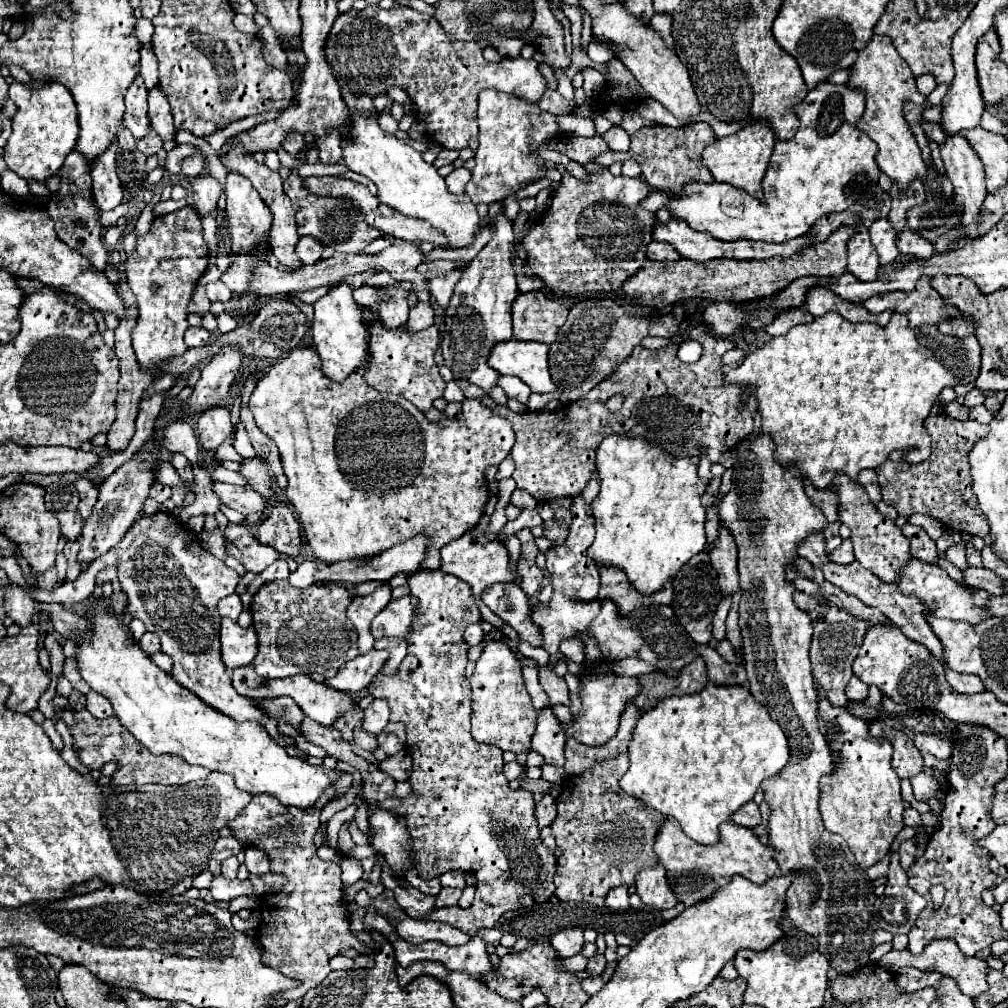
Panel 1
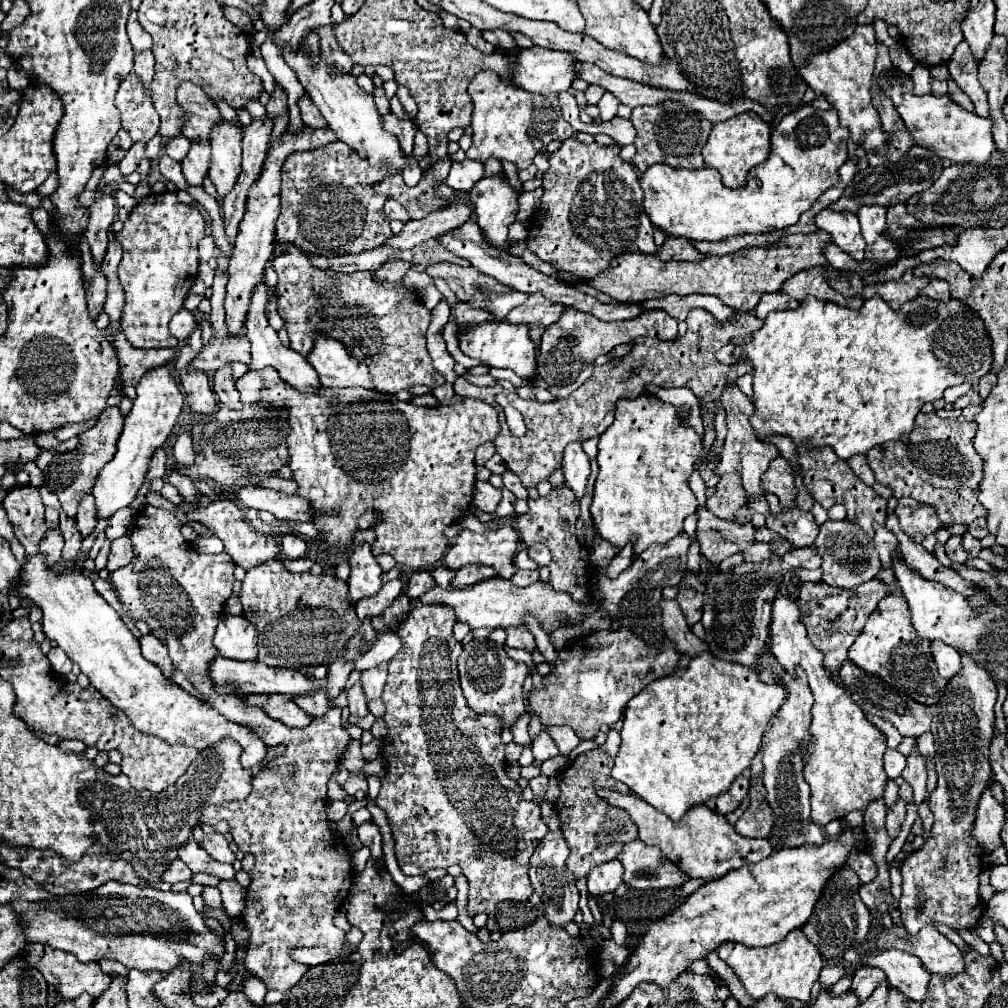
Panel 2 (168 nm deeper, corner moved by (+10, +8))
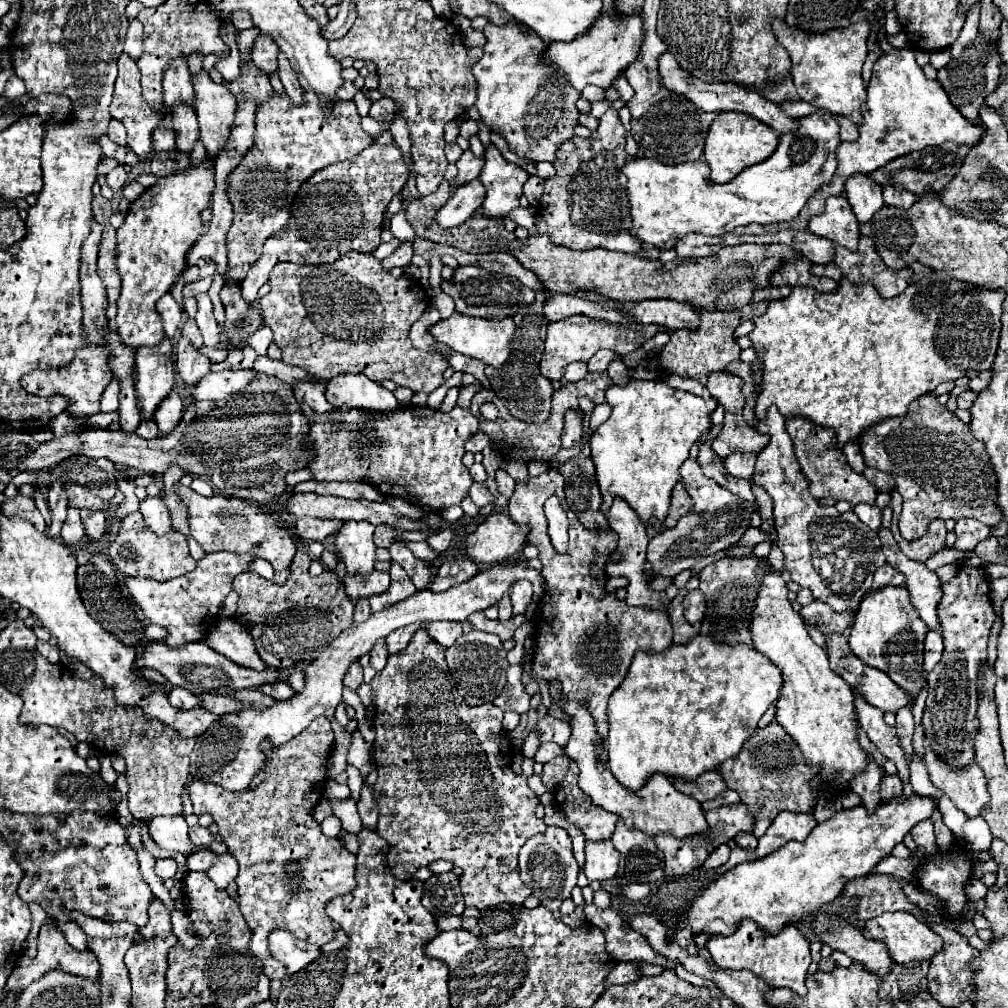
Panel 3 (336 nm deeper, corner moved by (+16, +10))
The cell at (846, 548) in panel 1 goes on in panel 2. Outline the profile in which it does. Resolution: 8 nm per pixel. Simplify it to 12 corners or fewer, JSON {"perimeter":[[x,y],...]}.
{"perimeter":[[816,547],[742,563],[706,583],[702,625],[714,657],[754,665],[772,603]]}

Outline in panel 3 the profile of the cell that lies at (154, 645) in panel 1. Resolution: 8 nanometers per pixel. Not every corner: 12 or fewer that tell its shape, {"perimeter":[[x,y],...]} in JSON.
{"perimeter":[[172,687],[170,705],[176,709],[196,709],[196,695],[182,687]]}

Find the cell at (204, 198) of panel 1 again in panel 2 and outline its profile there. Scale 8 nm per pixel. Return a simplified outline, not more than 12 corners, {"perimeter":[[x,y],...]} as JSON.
{"perimeter":[[192,143],[182,173],[202,185],[210,167],[210,145]]}

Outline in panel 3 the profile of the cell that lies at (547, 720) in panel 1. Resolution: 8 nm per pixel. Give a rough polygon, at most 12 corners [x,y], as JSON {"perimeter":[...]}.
{"perimeter":[[542,743],[534,761],[548,763],[564,753],[556,743]]}

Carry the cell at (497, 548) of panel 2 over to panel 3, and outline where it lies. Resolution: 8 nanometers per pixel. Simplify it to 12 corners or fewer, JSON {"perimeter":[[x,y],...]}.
{"perimeter":[[492,513],[464,539],[482,565],[524,547],[526,525]]}

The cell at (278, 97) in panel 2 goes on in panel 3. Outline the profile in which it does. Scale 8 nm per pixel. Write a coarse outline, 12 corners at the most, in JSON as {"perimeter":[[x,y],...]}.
{"perimeter":[[262,33],[254,41],[252,59],[264,71],[278,69],[278,49]]}

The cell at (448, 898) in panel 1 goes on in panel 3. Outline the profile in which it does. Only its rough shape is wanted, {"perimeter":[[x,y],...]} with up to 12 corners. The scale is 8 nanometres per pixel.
{"perimeter":[[454,873],[424,883],[422,905],[436,915],[462,915]]}

